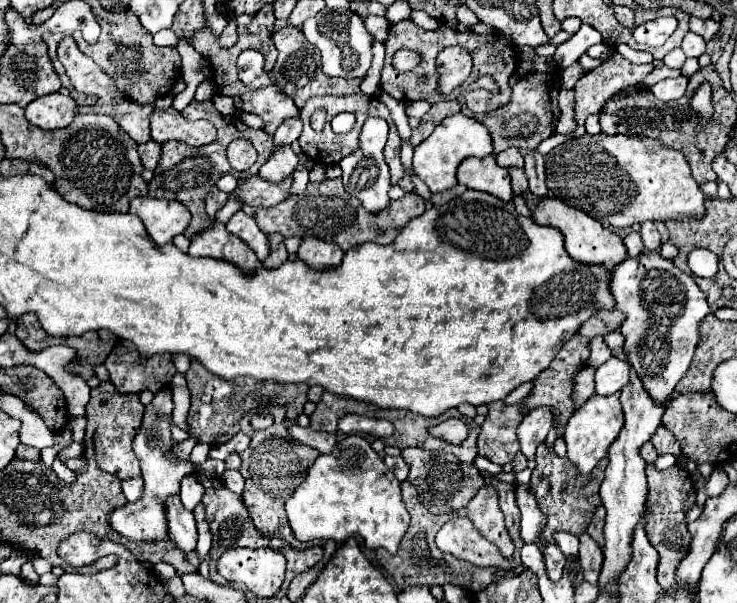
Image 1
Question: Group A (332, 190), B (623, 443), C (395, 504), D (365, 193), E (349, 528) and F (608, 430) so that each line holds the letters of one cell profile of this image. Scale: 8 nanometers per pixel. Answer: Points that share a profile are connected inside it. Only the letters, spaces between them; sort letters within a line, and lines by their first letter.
A
B
C E
D
F

